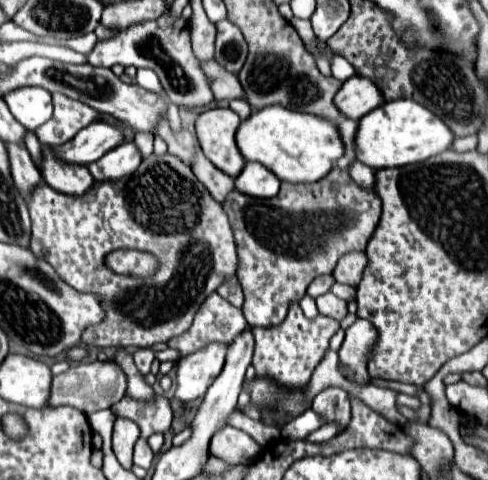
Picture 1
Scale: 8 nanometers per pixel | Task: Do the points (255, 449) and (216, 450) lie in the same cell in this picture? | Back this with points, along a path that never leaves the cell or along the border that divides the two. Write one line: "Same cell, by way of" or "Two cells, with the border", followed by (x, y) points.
Same cell, by way of (236, 443)

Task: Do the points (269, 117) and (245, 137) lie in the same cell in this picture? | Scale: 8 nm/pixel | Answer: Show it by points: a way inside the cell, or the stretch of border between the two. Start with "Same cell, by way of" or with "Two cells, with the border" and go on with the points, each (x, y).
Same cell, by way of (262, 132)

